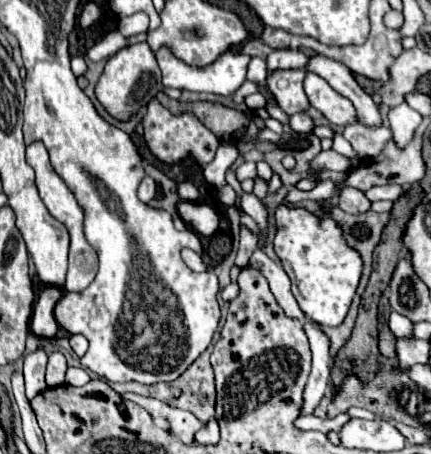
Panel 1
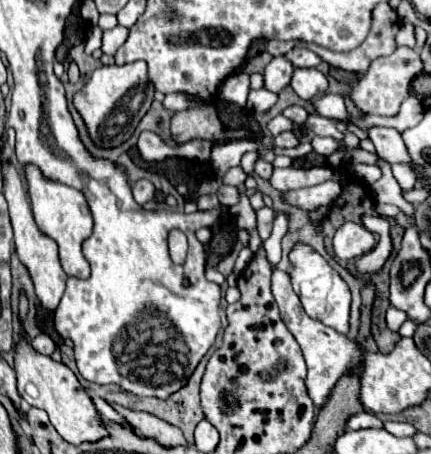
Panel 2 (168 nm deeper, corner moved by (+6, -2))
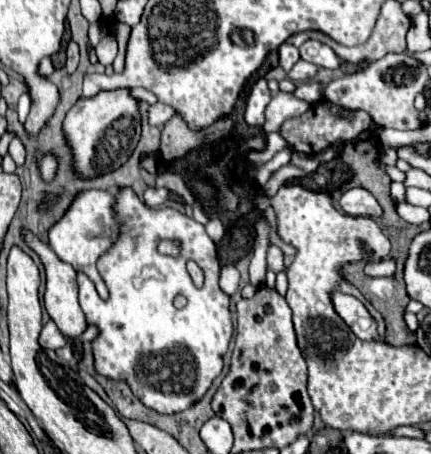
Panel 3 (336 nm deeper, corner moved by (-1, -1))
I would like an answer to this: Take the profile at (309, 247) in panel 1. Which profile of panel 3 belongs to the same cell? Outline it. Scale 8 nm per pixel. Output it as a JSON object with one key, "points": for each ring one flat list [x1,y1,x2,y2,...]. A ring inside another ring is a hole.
{"points":[[341,290,331,292,331,302,335,312,343,318,343,322,351,328,351,332,361,340,373,340,377,338,377,326,367,308,349,294,343,294]]}

